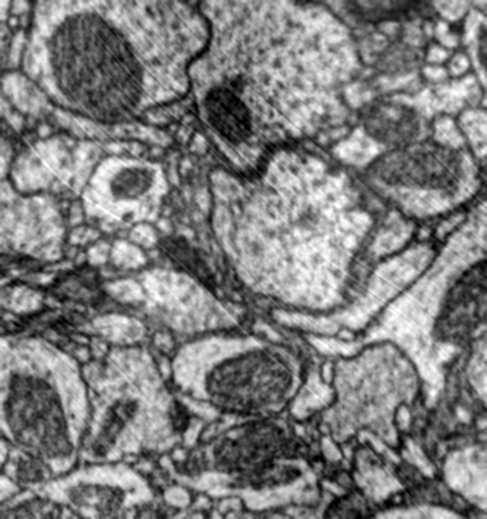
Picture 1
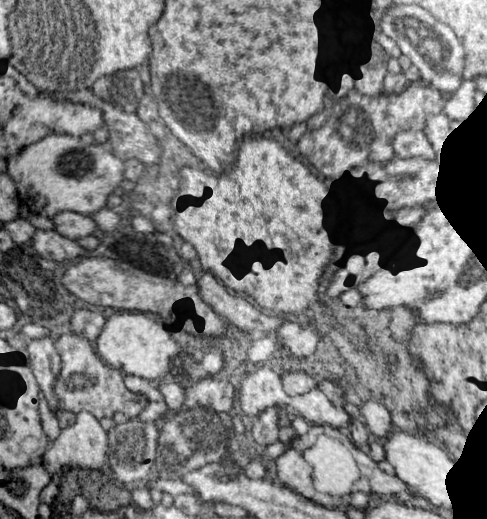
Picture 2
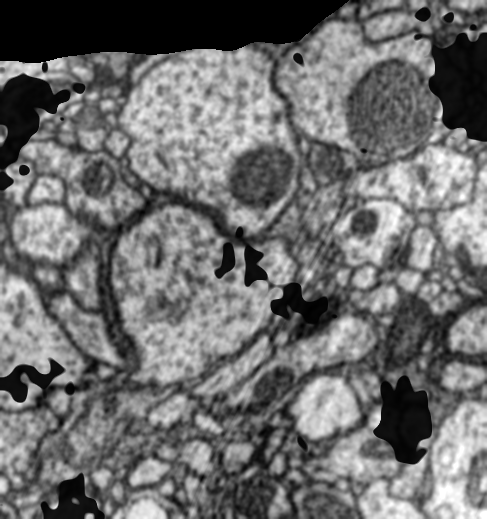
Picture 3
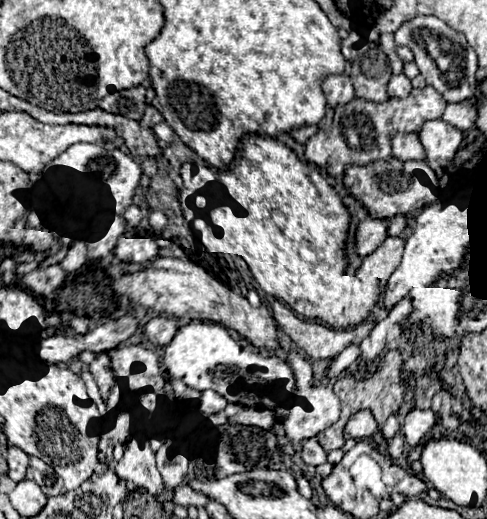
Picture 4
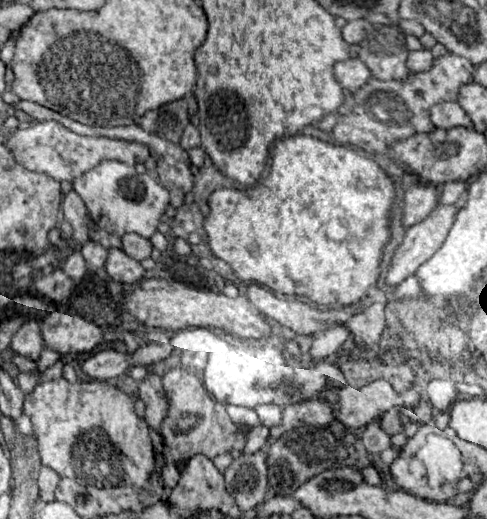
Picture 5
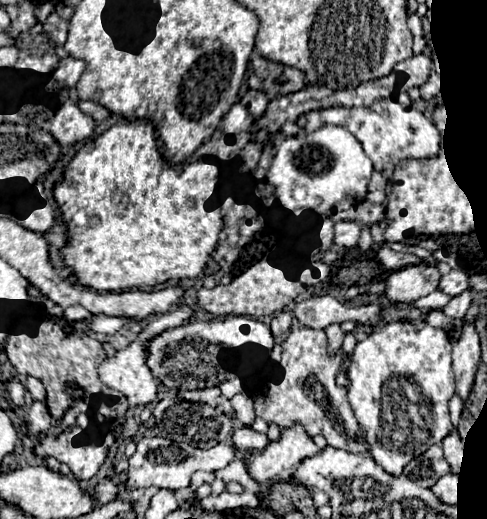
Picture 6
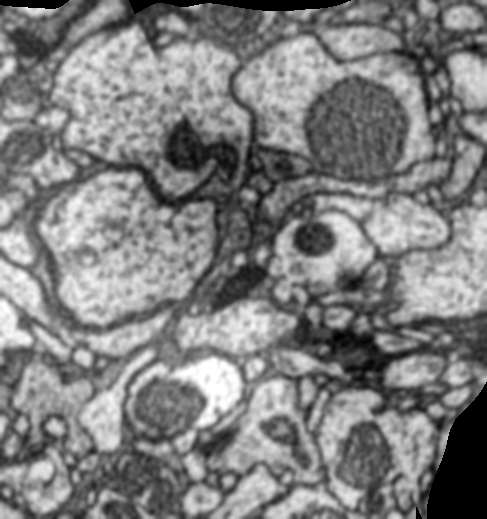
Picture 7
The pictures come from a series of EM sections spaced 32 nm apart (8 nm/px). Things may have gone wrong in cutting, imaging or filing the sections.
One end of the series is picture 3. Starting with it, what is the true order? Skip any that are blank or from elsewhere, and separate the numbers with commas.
3, 2, 5, 4, 7, 6, 1

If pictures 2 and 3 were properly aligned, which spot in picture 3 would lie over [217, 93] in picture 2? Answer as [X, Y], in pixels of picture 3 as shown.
[229, 167]

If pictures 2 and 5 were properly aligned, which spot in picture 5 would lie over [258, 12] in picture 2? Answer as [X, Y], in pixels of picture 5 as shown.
[271, 23]

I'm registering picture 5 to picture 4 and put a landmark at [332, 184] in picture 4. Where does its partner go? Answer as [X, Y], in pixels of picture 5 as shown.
[369, 159]

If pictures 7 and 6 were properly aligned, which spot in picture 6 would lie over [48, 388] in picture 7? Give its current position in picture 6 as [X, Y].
[48, 346]

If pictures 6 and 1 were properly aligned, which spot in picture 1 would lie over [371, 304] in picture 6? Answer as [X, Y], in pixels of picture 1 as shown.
[59, 319]

